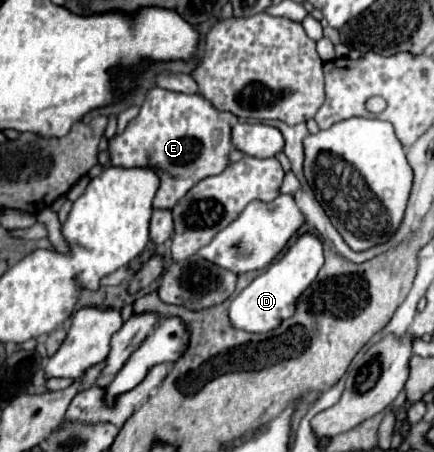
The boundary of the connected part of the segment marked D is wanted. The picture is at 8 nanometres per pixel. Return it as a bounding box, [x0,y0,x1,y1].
[229,233,323,333]

